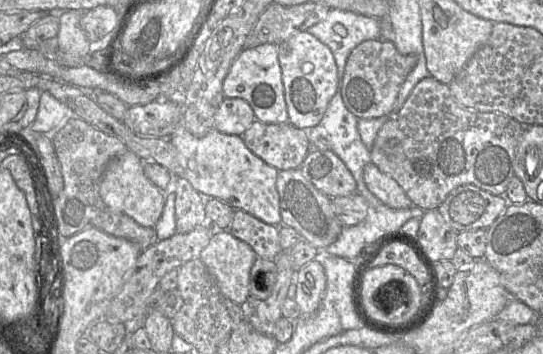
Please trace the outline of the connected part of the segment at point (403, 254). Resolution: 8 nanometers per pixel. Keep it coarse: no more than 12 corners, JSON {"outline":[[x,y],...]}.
{"outline":[[393,242],[372,265],[397,265],[420,287],[428,282],[426,267],[407,245]]}

